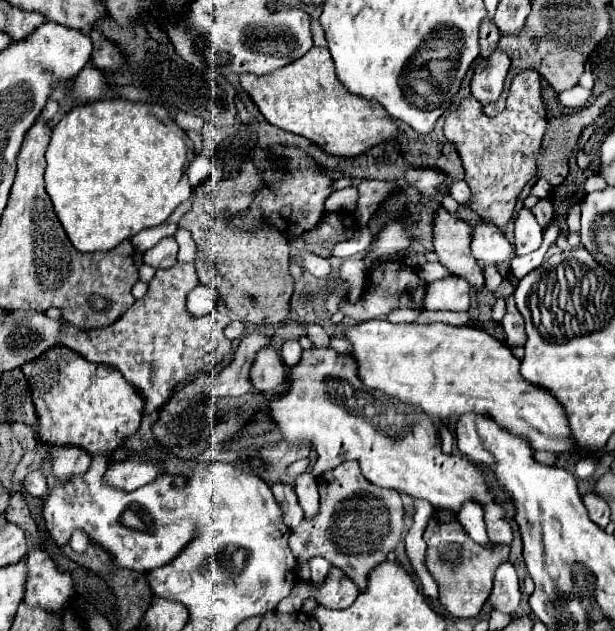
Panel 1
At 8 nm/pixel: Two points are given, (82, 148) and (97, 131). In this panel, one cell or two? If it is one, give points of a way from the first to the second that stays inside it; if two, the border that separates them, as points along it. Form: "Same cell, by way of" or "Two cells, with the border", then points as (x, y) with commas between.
Same cell, by way of (91, 135)

